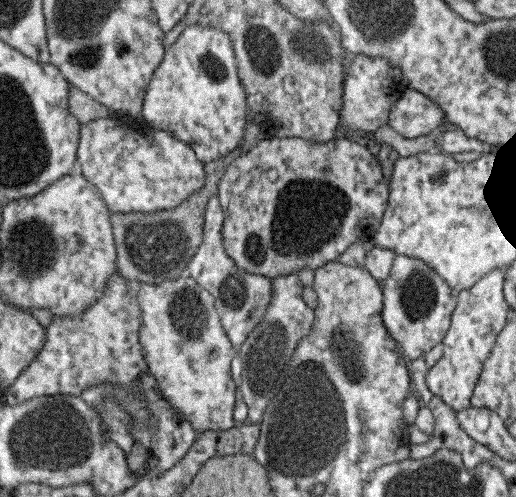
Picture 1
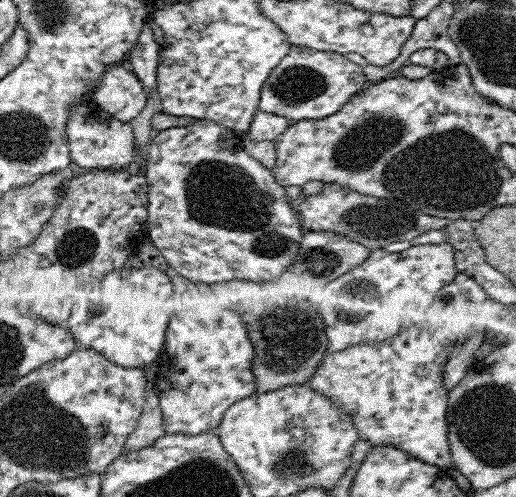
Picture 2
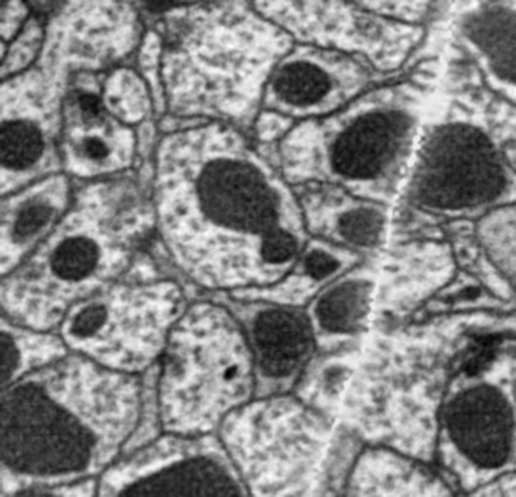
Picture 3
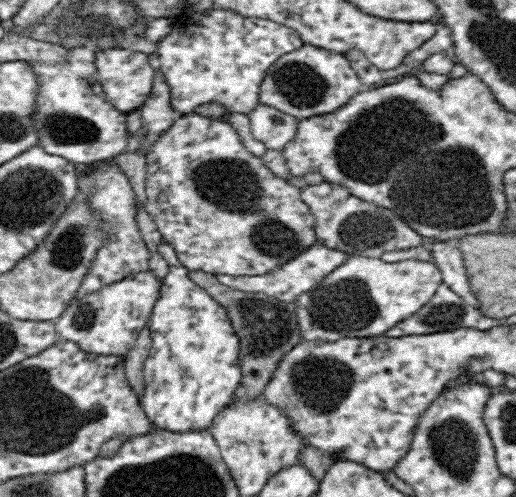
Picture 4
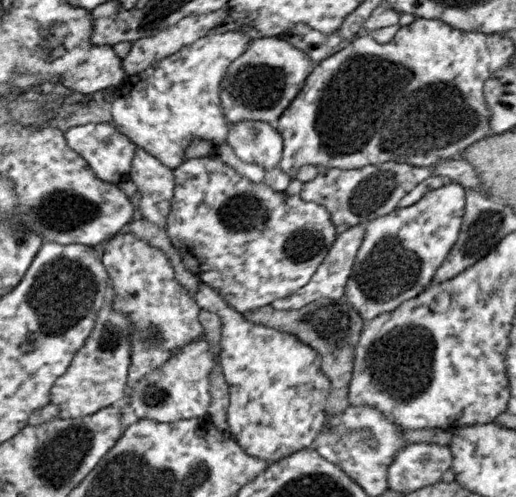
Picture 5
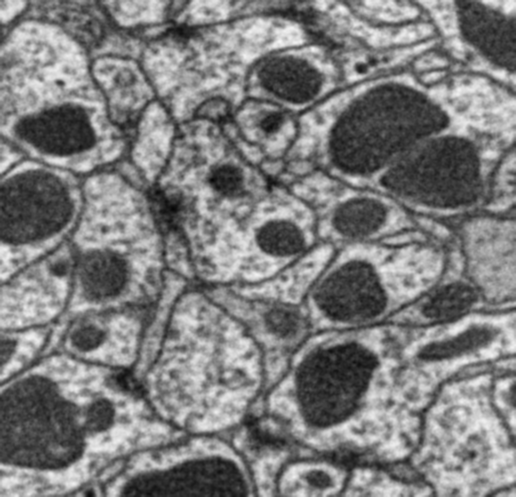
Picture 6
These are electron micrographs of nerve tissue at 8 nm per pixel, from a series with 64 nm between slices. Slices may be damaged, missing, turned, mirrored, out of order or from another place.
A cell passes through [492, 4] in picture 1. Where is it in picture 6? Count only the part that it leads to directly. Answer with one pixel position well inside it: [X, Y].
[4, 8]

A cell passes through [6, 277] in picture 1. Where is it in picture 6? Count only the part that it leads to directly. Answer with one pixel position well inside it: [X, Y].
[261, 441]

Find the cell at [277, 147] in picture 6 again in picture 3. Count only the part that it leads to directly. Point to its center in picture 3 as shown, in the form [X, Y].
[268, 127]

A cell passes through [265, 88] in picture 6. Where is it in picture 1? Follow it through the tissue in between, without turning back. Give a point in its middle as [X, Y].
[417, 305]

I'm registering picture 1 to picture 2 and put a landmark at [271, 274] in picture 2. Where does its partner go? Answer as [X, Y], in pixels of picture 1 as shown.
[226, 248]

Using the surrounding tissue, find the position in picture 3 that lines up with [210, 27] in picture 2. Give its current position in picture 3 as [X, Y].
[214, 28]

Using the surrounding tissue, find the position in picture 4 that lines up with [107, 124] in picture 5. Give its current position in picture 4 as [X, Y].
[142, 54]

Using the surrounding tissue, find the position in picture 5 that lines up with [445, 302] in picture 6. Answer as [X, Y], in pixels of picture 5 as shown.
[475, 237]

